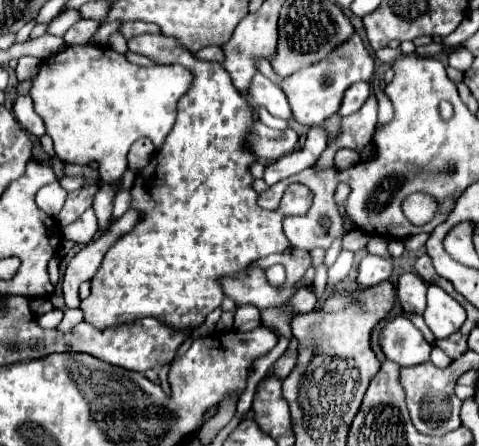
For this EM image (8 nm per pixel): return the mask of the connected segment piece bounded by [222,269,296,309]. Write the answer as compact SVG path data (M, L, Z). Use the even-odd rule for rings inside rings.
M262 269L242 271L232 277L226 277L222 279L222 289L230 299L234 299L236 305L252 303L258 309L282 305L284 301L292 299L292 295L296 293L296 287L284 289L284 291L270 287Z

